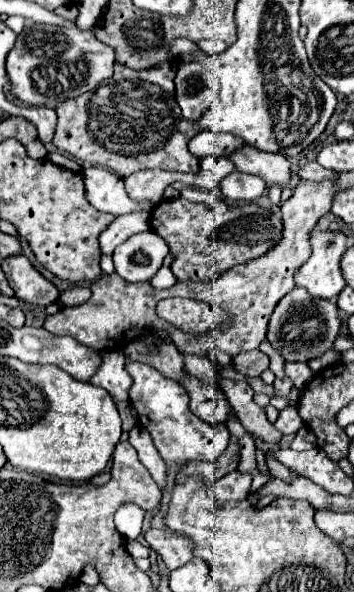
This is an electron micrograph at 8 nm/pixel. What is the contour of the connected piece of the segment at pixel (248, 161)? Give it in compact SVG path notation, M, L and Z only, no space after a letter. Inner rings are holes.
M245 145L243 149L233 151L233 155L229 159L235 163L237 171L259 175L267 181L269 187L271 185L285 187L291 181L291 163L285 155L265 153L255 147Z

